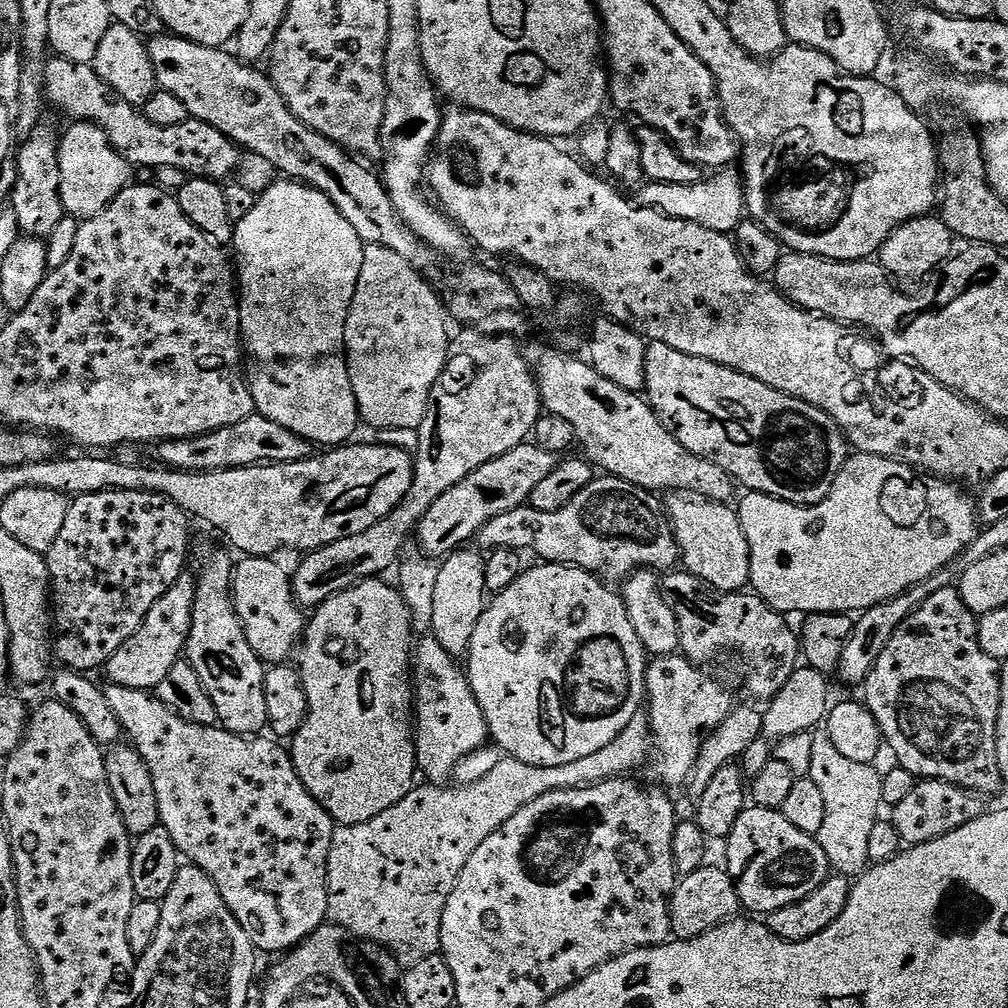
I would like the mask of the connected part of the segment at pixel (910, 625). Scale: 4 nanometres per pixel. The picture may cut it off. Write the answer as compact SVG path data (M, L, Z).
M959 587L943 588L938 590L938 594L930 594L930 598L926 598L926 602L922 602L918 610L914 610L910 618L906 618L906 622L898 626L898 630L894 630L890 642L886 642L886 650L878 654L878 662L874 662L874 670L870 670L867 680L862 685L862 691L864 691L862 702L870 710L870 714L874 714L880 727L883 743L887 747L888 744L892 747L892 752L896 755L895 763L899 767L910 770L910 774L914 774L920 780L945 780L951 784L957 784L960 788L965 788L967 792L988 798L991 792L999 790L1000 783L1002 783L998 762L998 742L996 741L998 710L1000 709L1001 667L1001 661L990 658L990 654L982 650L978 642L978 617L975 612L968 609L966 602L962 602Z

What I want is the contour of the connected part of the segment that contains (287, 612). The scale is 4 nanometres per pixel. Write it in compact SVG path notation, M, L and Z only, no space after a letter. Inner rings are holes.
M250 556L241 561L232 574L232 605L236 608L236 617L244 626L254 654L265 665L285 663L288 655L297 651L306 627L305 613L292 596L289 573L284 573L275 559L266 556Z

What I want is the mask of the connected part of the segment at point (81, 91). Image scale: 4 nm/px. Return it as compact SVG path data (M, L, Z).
M49 59L44 65L44 94L47 103L65 112L69 121L97 124L114 150L118 150L118 154L137 169L173 168L176 172L188 172L184 174L189 177L201 176L224 182L235 173L240 162L241 149L226 138L222 130L214 130L214 126L206 122L189 118L178 126L154 126L154 122L150 122L137 105L126 102L114 89L106 86L91 64Z

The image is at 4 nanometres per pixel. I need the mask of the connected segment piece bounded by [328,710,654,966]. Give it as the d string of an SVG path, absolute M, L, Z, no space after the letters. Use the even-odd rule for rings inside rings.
M641 710L630 718L626 730L622 730L614 742L602 746L598 754L566 762L566 766L530 766L521 760L500 758L504 760L498 761L485 774L484 780L464 784L461 788L424 782L413 787L412 792L406 794L402 802L390 806L390 810L382 810L382 814L361 824L337 827L328 859L328 914L331 923L341 924L363 940L372 940L387 948L402 966L411 966L422 962L422 958L437 955L440 951L442 912L446 910L448 896L458 882L458 874L462 874L462 866L470 862L470 854L474 854L474 850L478 850L478 846L482 846L494 830L510 822L522 806L534 802L534 798L542 794L550 794L554 790L589 788L591 784L635 773L632 771L644 759L649 759L653 748L652 724L647 711Z

